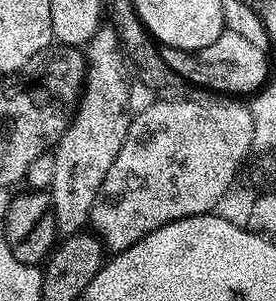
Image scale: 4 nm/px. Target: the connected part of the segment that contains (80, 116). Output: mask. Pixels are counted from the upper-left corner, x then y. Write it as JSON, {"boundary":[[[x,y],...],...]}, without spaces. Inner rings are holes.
{"boundary":[[[106,24],[98,29],[92,40],[86,43],[84,53],[88,65],[82,101],[74,112],[66,135],[52,151],[56,176],[48,193],[54,205],[58,233],[62,236],[79,233],[89,223],[100,184],[104,184],[104,176],[108,176],[108,168],[112,168],[112,160],[116,160],[124,144],[131,119],[131,115],[126,114],[126,105],[130,102],[130,86],[126,83],[128,62],[118,45],[113,26]]]}

